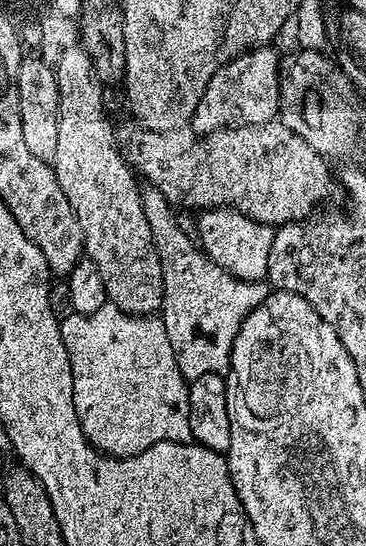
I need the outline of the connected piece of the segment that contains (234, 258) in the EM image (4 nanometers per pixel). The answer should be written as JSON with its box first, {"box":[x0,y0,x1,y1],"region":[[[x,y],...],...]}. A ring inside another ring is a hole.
{"box":[195,207,274,281],"region":[[[228,207],[204,209],[199,215],[195,234],[204,254],[209,255],[219,267],[239,279],[260,281],[265,278],[268,272],[269,247],[274,234],[271,226],[256,223],[250,217],[231,211]]]}

